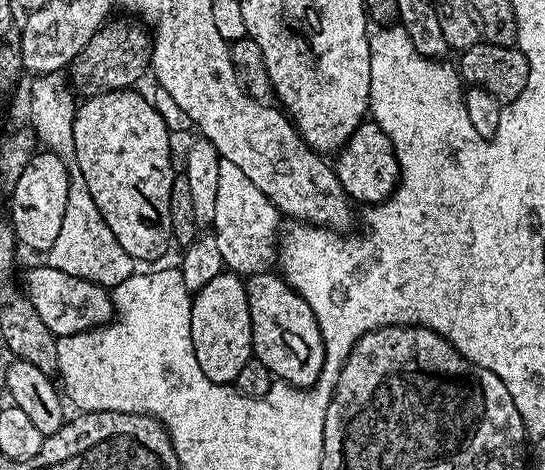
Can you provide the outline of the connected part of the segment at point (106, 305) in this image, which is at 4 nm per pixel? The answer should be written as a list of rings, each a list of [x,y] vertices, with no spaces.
[[[50,266],[42,267],[28,270],[25,295],[33,304],[33,310],[37,310],[41,322],[45,322],[45,326],[49,326],[49,330],[57,338],[88,332],[91,328],[102,328],[112,319],[113,305],[108,289],[85,278],[65,274],[65,270],[57,270]]]

